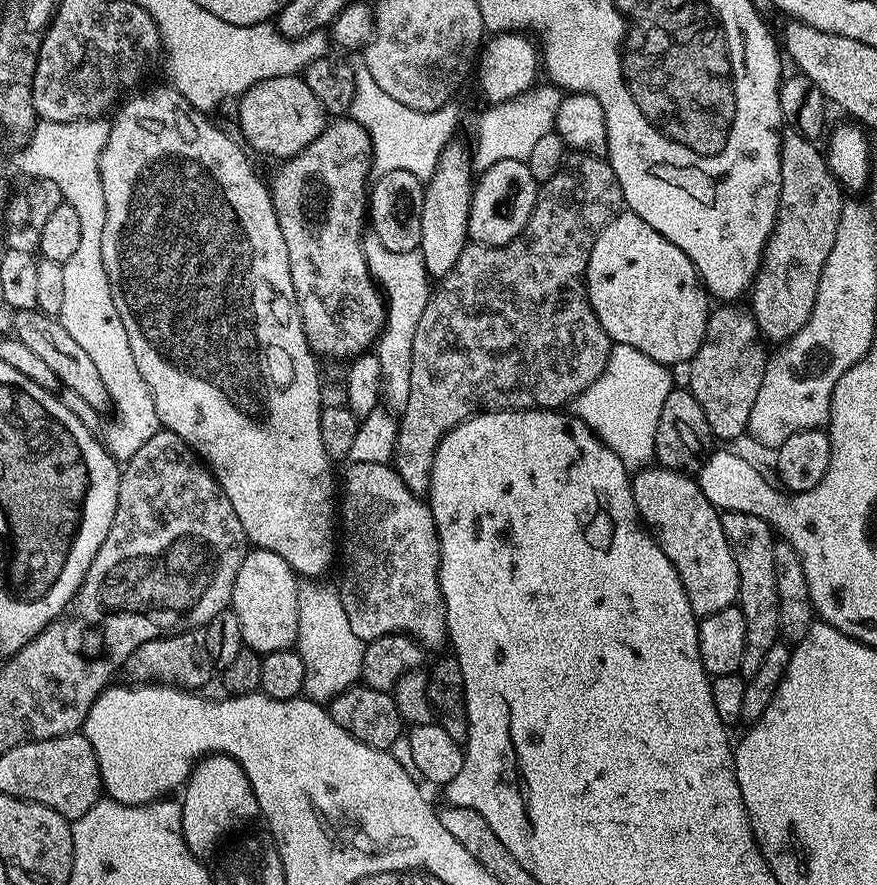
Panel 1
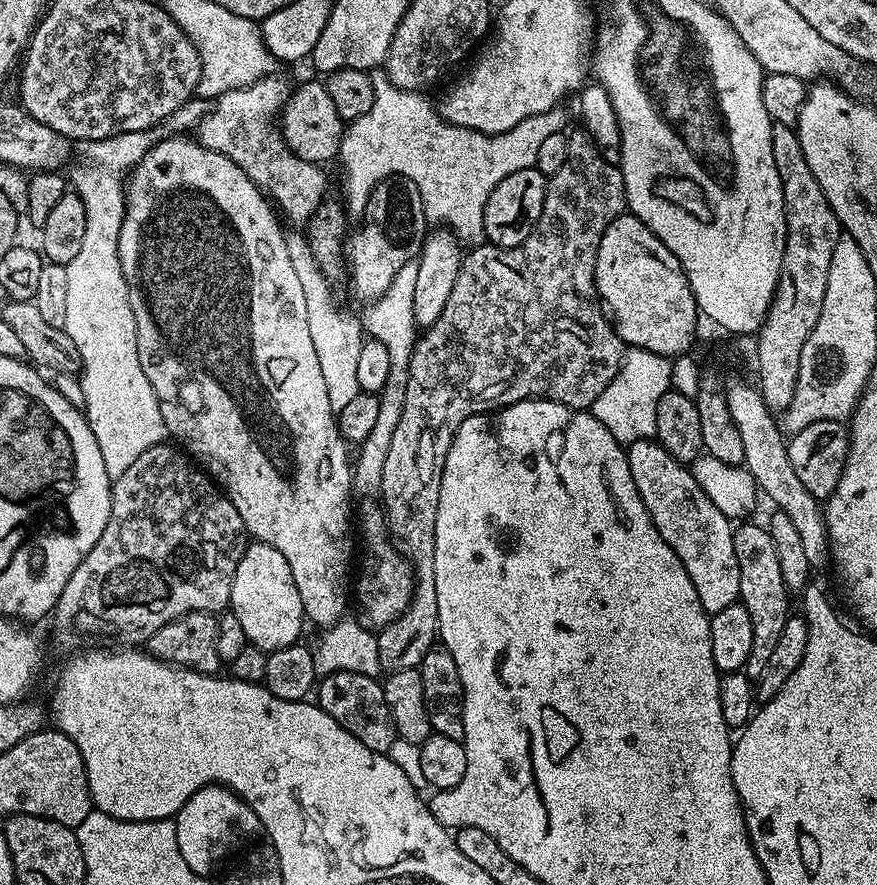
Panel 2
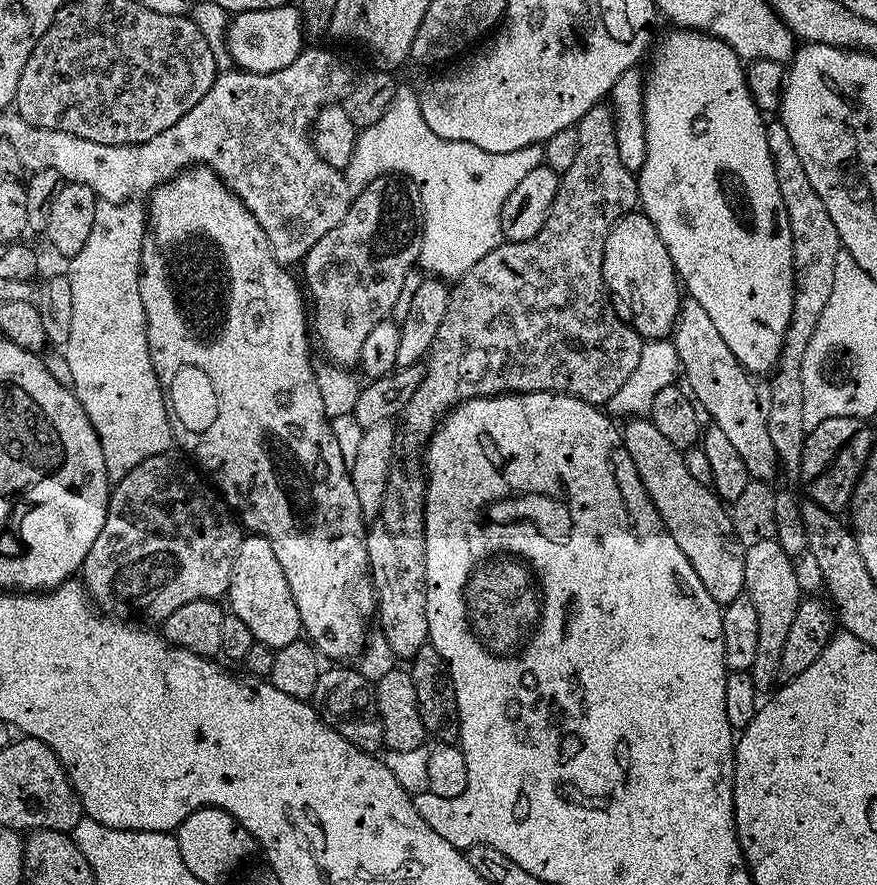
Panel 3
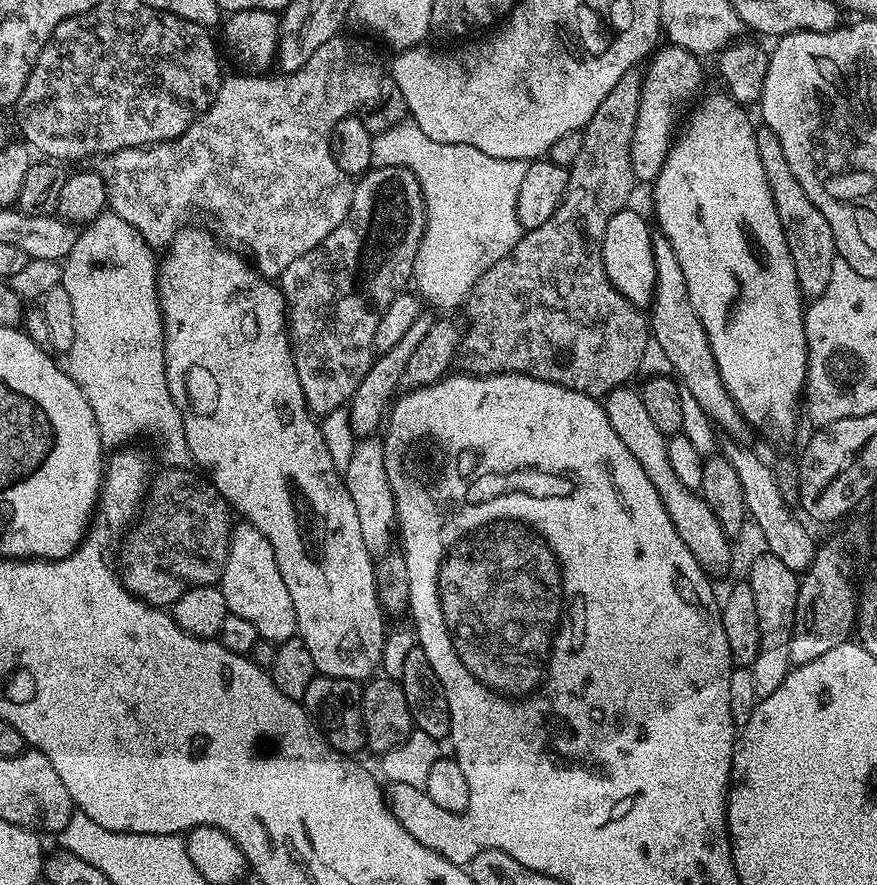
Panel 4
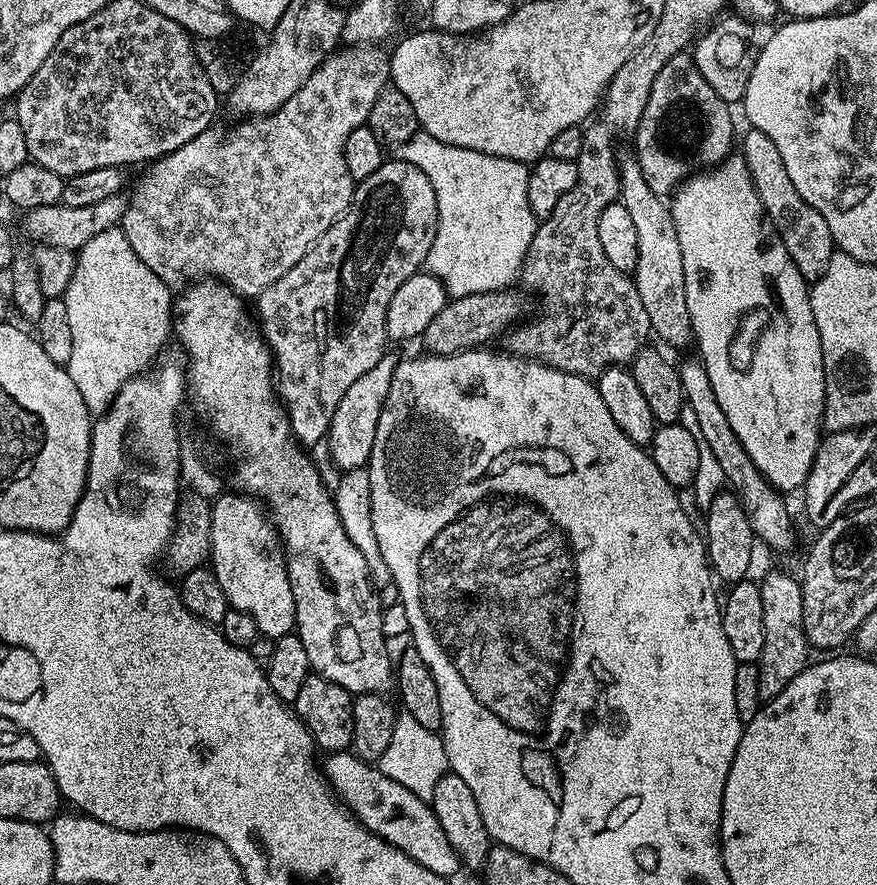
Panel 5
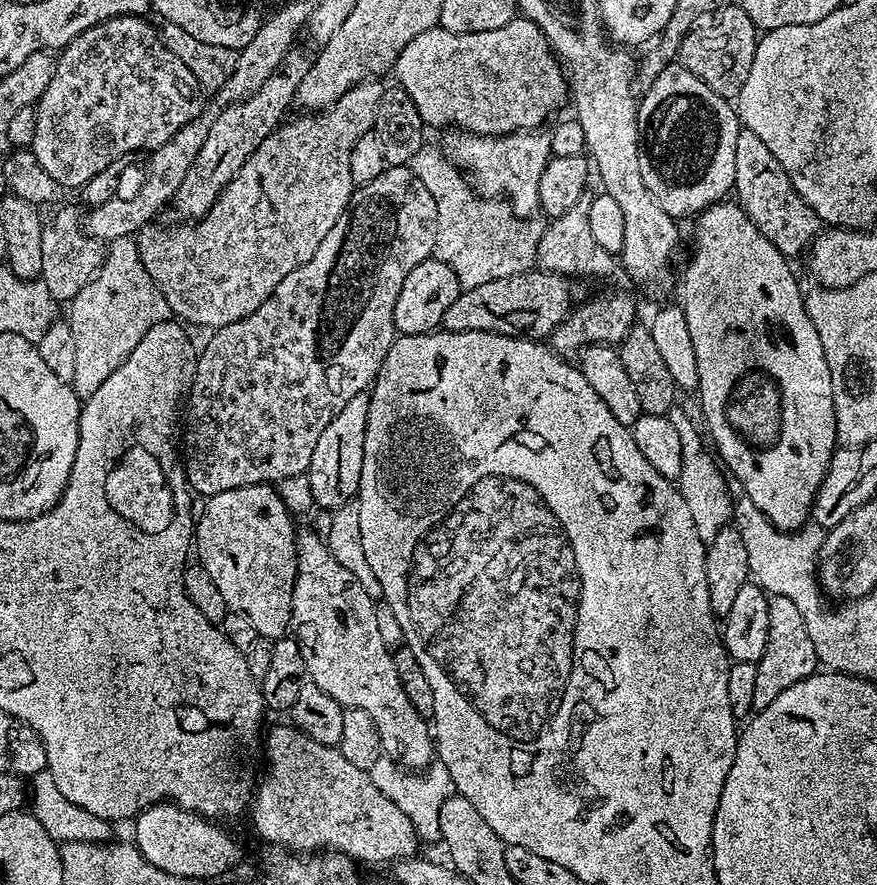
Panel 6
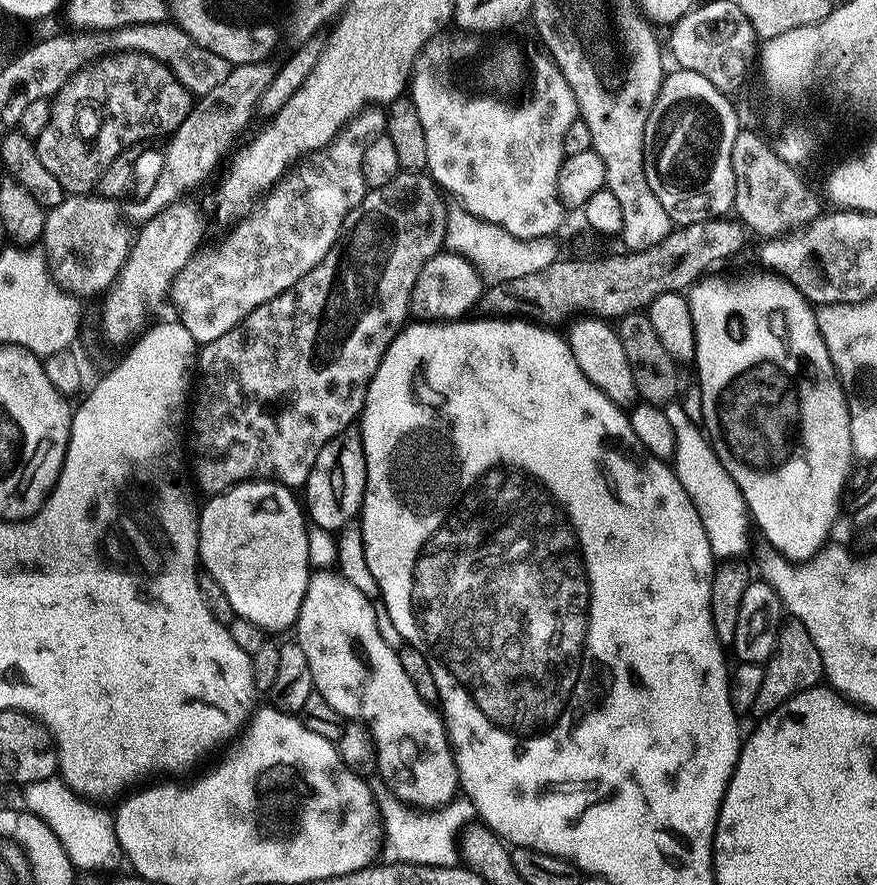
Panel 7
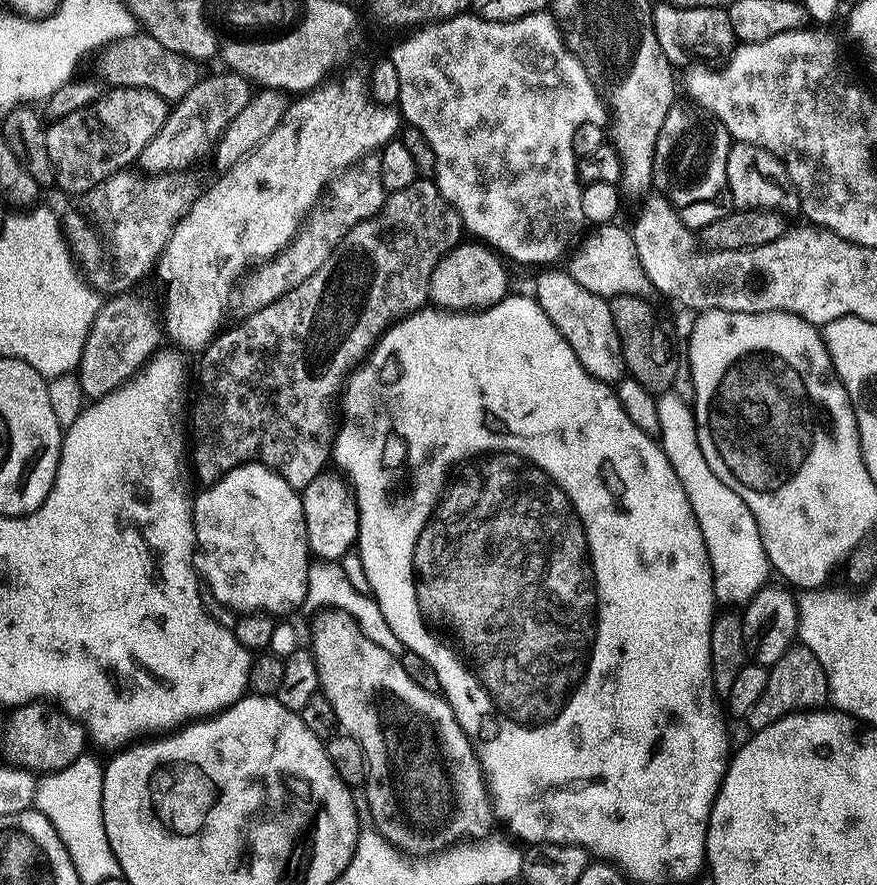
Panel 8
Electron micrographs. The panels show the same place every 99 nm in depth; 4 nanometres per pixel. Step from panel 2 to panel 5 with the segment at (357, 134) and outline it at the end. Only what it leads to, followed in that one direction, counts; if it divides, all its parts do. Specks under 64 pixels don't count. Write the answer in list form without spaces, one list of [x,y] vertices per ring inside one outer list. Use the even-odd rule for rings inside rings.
[[[417,130],[409,140],[399,144],[398,156],[418,166],[418,170],[430,178],[430,186],[434,186],[434,198],[438,202],[438,230],[434,234],[434,246],[430,246],[430,254],[426,254],[424,259],[424,268],[428,273],[442,282],[452,298],[507,289],[511,285],[508,283],[519,277],[538,227],[528,197],[529,165],[522,160],[482,154],[462,146],[450,146],[446,142],[438,142],[438,138],[422,130]]]

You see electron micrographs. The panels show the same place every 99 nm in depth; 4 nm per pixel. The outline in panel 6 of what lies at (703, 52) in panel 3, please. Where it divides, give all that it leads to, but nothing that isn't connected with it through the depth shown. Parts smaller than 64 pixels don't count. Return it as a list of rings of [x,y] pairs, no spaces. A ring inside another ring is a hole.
[[[725,198],[719,204],[710,207],[695,217],[696,249],[692,252],[692,261],[684,272],[684,300],[682,307],[686,314],[686,322],[690,326],[690,338],[694,338],[694,354],[698,358],[698,378],[700,387],[700,408],[704,411],[704,420],[708,423],[708,432],[716,443],[714,452],[722,461],[730,476],[741,481],[745,494],[749,495],[774,527],[781,530],[803,528],[809,523],[812,504],[816,501],[816,492],[826,478],[826,470],[832,465],[832,455],[838,447],[836,443],[836,414],[834,412],[834,386],[830,378],[830,366],[826,362],[826,354],[822,350],[822,338],[818,338],[818,330],[814,330],[814,322],[804,305],[805,293],[800,292],[800,284],[792,273],[789,257],[773,246],[754,226],[754,222],[739,203]]]

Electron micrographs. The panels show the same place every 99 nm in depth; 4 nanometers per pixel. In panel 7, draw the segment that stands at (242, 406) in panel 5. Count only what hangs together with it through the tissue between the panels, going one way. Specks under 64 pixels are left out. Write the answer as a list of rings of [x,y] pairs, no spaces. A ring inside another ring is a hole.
[[[313,571],[308,577],[306,598],[302,598],[302,610],[298,610],[298,618],[294,625],[295,643],[300,644],[306,658],[310,658],[310,674],[314,674],[314,691],[322,694],[322,698],[326,698],[326,702],[330,702],[330,706],[334,706],[334,710],[338,710],[338,714],[343,716],[345,721],[363,724],[372,735],[372,741],[376,747],[376,772],[379,779],[383,780],[388,789],[395,794],[396,799],[416,810],[443,808],[457,799],[460,788],[460,774],[456,769],[456,754],[452,750],[452,742],[448,739],[448,728],[444,725],[443,715],[433,705],[427,704],[422,698],[422,694],[418,694],[418,690],[414,690],[414,682],[410,682],[410,678],[406,678],[406,670],[402,670],[402,662],[397,649],[390,647],[386,638],[382,638],[382,634],[378,630],[376,610],[377,605],[366,594],[362,594],[362,590],[358,590],[358,586],[350,586],[350,582],[346,582],[344,577],[335,571]]]

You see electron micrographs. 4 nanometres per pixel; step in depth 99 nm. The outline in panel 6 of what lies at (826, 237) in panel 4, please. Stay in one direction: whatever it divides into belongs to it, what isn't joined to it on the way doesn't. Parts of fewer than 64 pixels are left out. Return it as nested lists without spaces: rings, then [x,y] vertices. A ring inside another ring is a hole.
[[[741,127],[738,143],[734,145],[734,182],[734,196],[740,207],[783,256],[795,258],[820,235],[820,215],[800,197],[782,162],[778,162],[778,158],[766,147],[766,142],[746,127]]]

